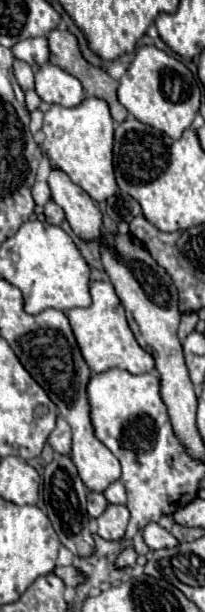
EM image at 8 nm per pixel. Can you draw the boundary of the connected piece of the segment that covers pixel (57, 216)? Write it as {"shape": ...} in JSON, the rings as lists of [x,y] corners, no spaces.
{"shape":[[[46,202],[46,206],[44,206],[44,214],[46,214],[46,222],[50,222],[50,224],[56,224],[56,226],[60,226],[62,224],[62,220],[64,220],[64,210],[56,204],[56,202]]]}

